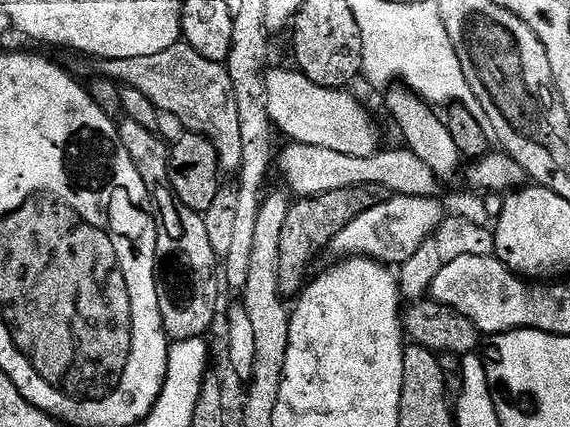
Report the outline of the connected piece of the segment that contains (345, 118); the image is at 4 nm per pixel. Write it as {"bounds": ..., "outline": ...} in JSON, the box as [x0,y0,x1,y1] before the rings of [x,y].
{"bounds":[265,70,382,157],"outline":[[[270,70],[265,77],[267,113],[274,128],[286,135],[286,140],[347,153],[347,157],[371,157],[382,150],[381,131],[369,111],[348,90],[315,85],[302,71]]]}

